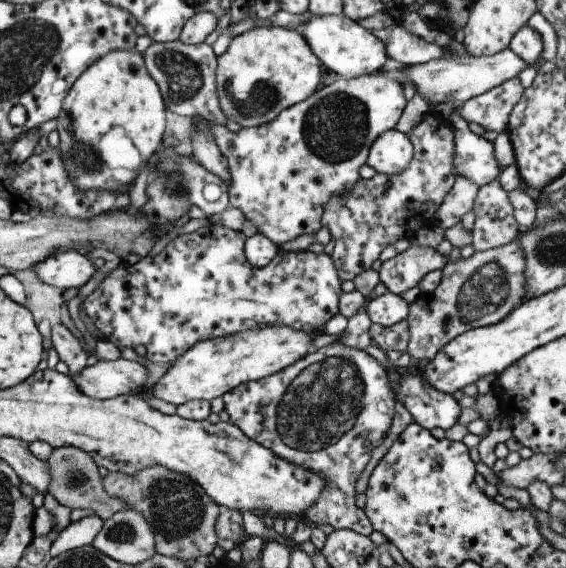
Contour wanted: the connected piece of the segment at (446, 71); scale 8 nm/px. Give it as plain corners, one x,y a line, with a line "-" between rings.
508,47
487,56
464,54
458,57
428,60
423,64
402,64
395,59
388,58
376,73
383,73
384,76
397,81
400,85
403,80
408,80
425,102
444,103
446,101
448,103
452,101
454,104
460,104
500,85
503,81
516,78
525,67
525,61
510,51

